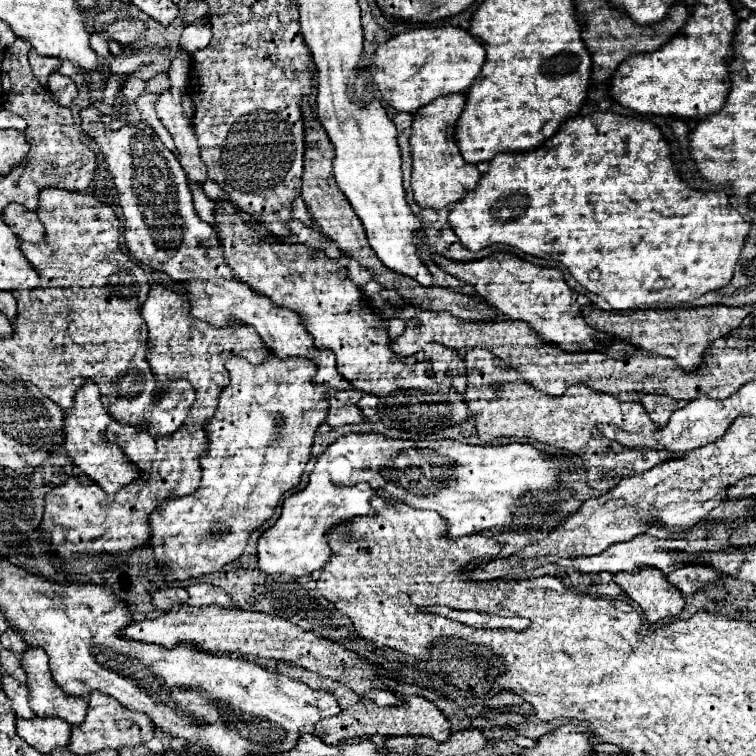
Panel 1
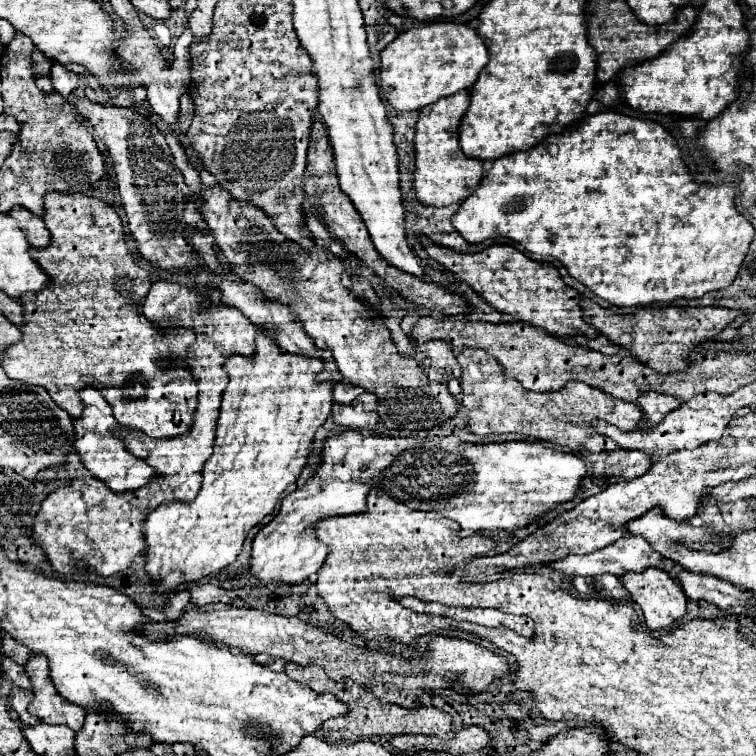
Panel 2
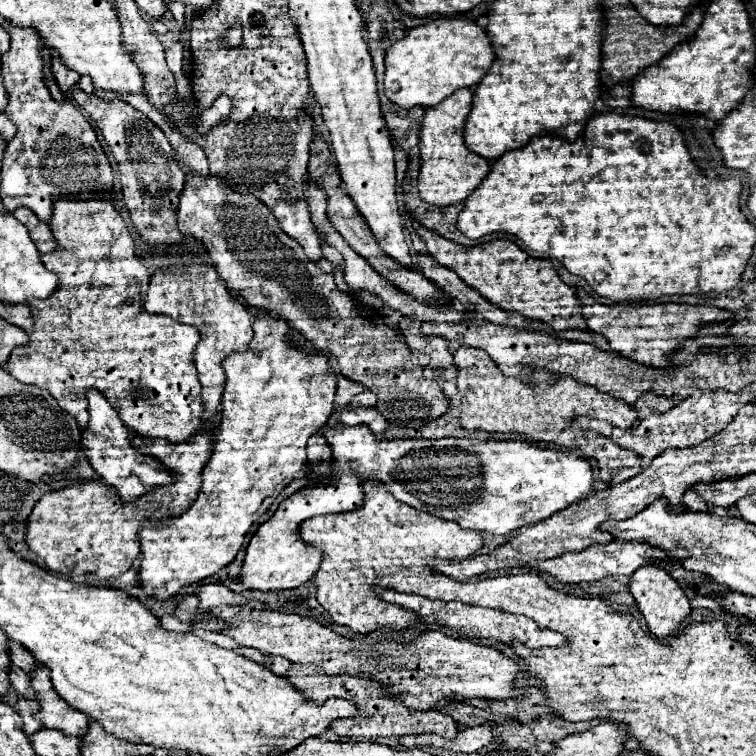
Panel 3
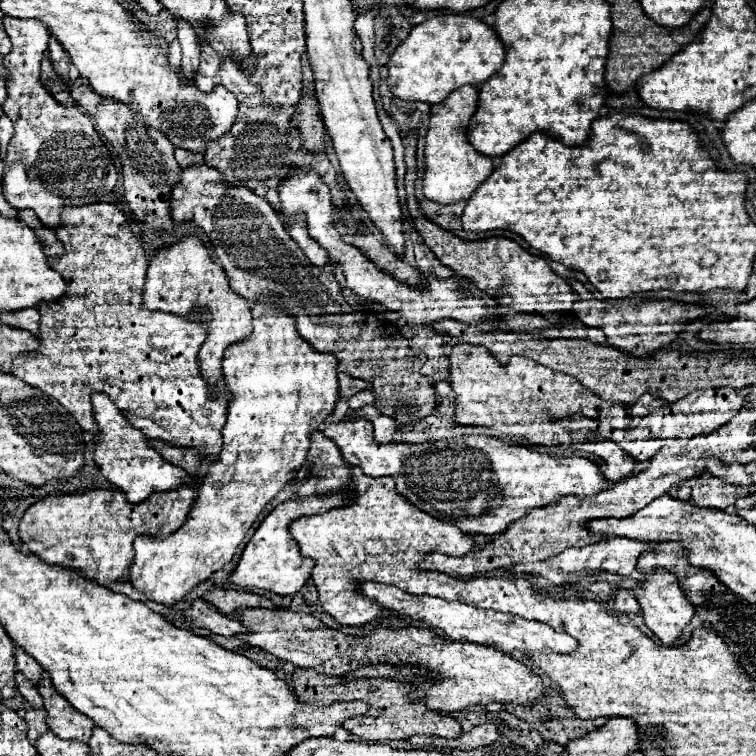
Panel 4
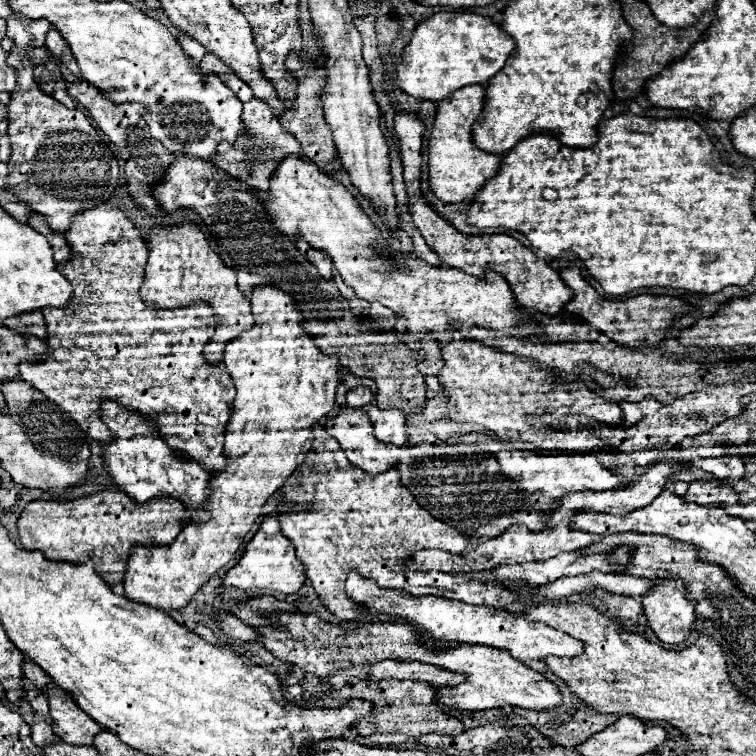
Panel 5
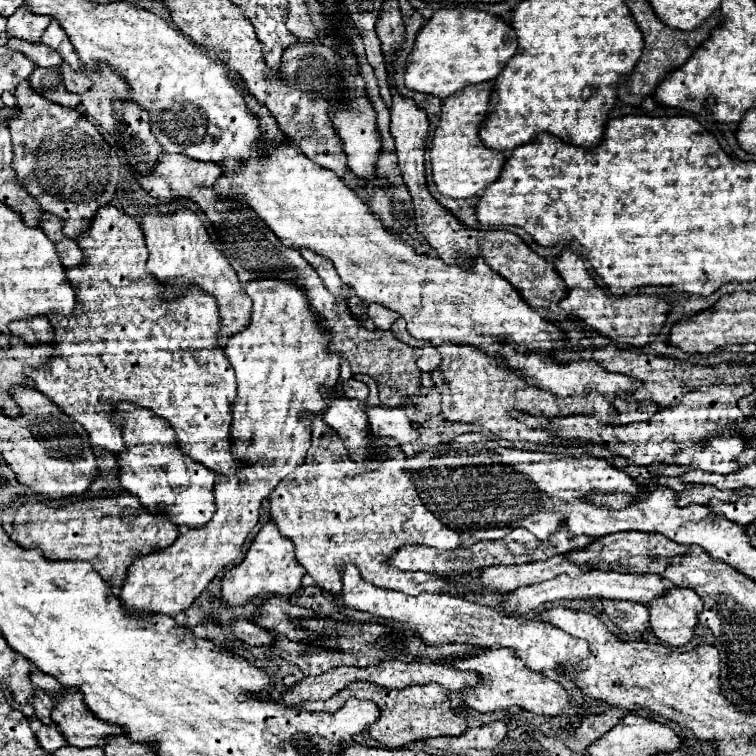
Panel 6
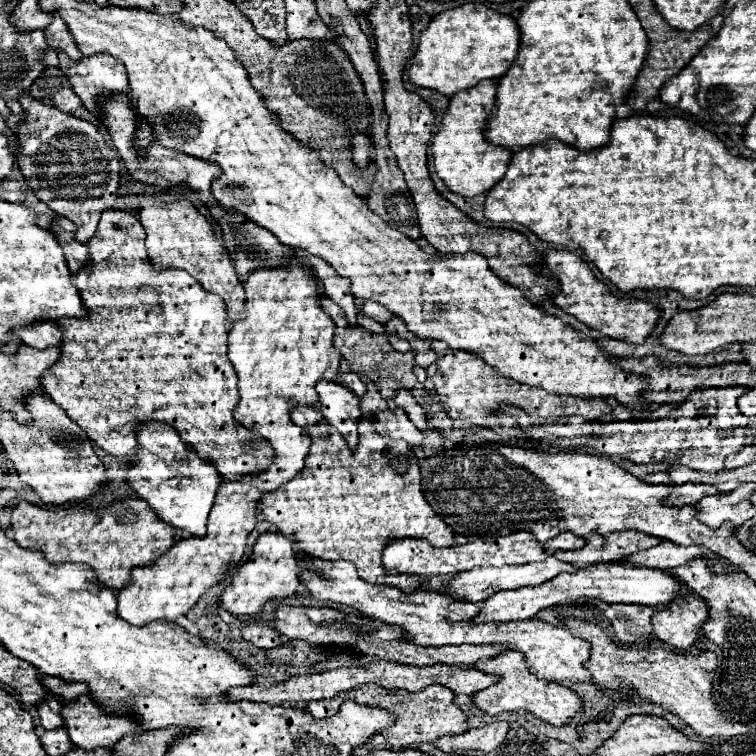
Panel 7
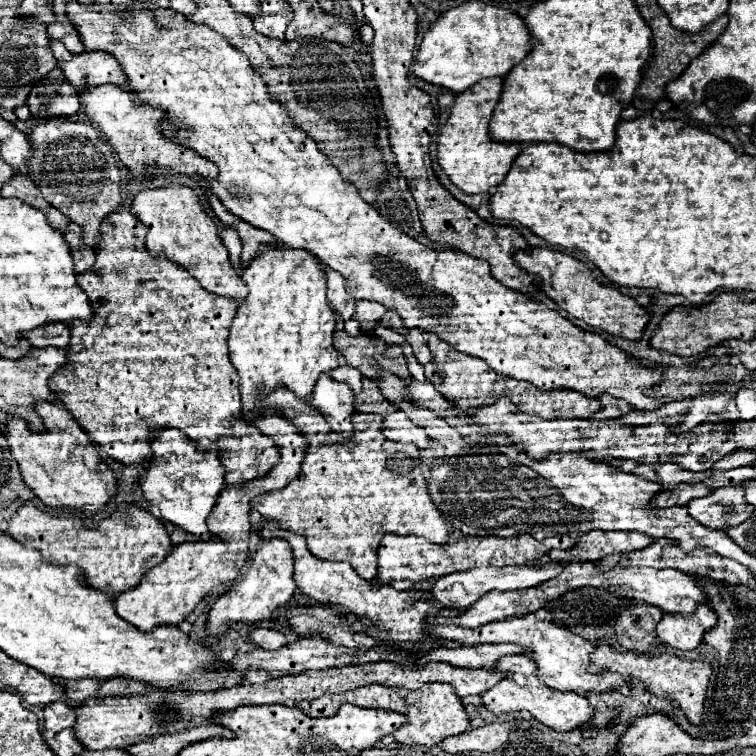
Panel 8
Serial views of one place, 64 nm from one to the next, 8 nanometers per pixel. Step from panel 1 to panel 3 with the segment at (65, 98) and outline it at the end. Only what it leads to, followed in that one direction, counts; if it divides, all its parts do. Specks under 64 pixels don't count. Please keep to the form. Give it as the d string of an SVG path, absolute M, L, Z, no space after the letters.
M54 54L54 60L52 60L52 74L54 74L56 84L60 86L60 90L64 94L70 92L76 86L76 82L80 80L80 74L74 72L74 70L70 70L70 68L66 68L64 64L60 64L60 58L56 54Z

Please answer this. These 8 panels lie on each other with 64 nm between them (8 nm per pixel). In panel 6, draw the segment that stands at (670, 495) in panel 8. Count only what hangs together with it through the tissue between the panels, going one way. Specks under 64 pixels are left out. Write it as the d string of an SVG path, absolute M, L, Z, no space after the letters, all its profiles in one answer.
M686 484L684 492L678 494L678 504L680 506L686 506L686 504L692 504L692 502L698 502L698 504L708 504L712 498L718 498L718 500L726 500L726 502L734 502L738 496L734 490L718 490L716 486L702 486L702 484Z

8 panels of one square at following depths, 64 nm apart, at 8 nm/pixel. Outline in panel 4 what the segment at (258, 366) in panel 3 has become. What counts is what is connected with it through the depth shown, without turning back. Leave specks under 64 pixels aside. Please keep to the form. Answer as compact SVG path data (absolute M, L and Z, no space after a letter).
M256 302L252 308L254 332L250 338L230 346L224 352L224 380L230 394L228 416L222 428L220 456L210 462L194 508L188 512L184 524L164 540L152 540L152 536L138 536L134 540L136 558L130 566L130 584L146 596L146 600L172 606L180 602L196 584L204 582L210 574L218 572L232 560L246 532L252 528L264 506L296 476L302 468L310 434L320 428L332 414L338 400L338 362L330 354L316 352L296 330L296 320L270 302Z

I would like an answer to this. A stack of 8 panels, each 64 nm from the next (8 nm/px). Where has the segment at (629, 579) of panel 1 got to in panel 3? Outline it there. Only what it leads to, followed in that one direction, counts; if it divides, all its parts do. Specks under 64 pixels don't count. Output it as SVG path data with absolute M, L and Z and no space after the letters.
M654 564L638 568L628 578L628 588L630 588L630 594L634 596L646 624L648 624L648 630L658 638L676 634L680 628L680 622L690 614L690 602L688 602L686 592L678 586L678 582L664 568L658 568Z

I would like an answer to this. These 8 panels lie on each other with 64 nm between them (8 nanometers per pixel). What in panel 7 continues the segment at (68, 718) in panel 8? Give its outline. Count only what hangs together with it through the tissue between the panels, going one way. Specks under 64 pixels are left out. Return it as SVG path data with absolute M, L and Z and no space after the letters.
M48 694L48 696L38 704L40 724L42 724L46 730L52 730L52 728L62 726L60 710L62 710L62 702L60 702L60 700L56 700L56 696Z

